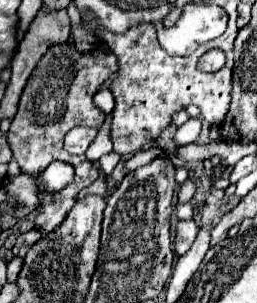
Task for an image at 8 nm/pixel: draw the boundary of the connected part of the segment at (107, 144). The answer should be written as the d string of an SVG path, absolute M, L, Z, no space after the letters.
M110 114L106 115L106 119L100 128L100 132L98 132L96 138L85 153L85 156L92 163L98 162L104 154L111 152L113 149L110 138L111 118Z

